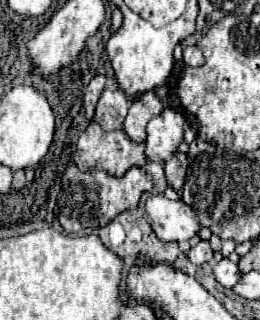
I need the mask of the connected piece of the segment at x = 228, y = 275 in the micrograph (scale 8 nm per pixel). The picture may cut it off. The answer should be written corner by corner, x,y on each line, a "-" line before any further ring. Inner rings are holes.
222,258
216,266
214,266
214,276
218,280
218,284
222,284
224,288
232,288
238,278
240,278
240,270
238,270
238,264
234,264
232,260
228,258

